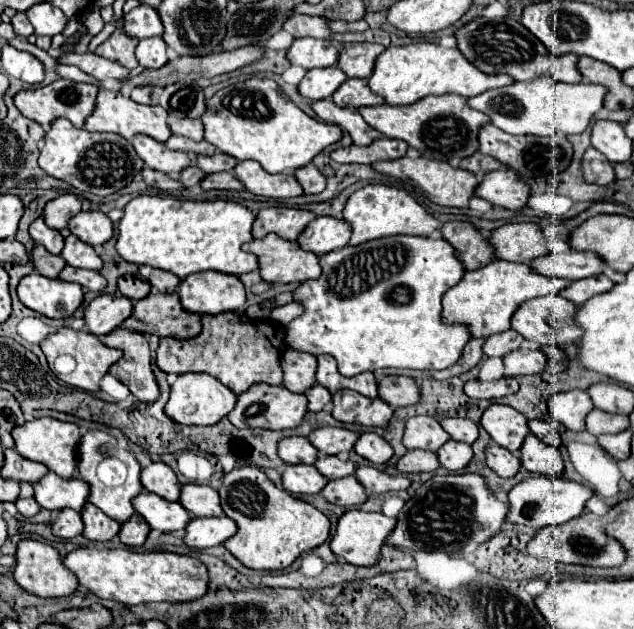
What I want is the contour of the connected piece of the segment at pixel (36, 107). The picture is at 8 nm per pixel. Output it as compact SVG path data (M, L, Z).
M58 79L46 87L18 91L14 95L14 105L20 109L20 113L24 117L28 117L40 125L50 125L56 117L66 117L74 127L84 127L84 119L94 111L96 93L98 93L96 85L76 83L70 79Z

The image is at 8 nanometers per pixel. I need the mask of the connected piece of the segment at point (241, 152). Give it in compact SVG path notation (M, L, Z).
M248 79L234 83L234 87L220 89L206 101L206 111L200 119L208 143L238 161L254 159L268 173L294 173L298 167L308 165L324 147L342 137L340 127L308 117L270 79Z

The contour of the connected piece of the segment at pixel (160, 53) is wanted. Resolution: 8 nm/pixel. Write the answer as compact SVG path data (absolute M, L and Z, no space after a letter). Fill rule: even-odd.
M162 37L142 39L136 47L136 59L144 69L160 69L168 59L168 47Z

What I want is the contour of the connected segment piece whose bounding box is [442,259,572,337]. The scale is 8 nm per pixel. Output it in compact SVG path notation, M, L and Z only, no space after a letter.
M496 259L482 269L466 271L462 281L444 293L444 297L442 297L444 315L442 317L448 323L468 325L472 337L482 337L482 335L490 337L494 333L510 329L510 319L524 301L530 301L530 299L542 297L542 295L550 295L550 293L560 293L570 283L572 281L534 273L532 267L526 263L512 263L512 261Z

